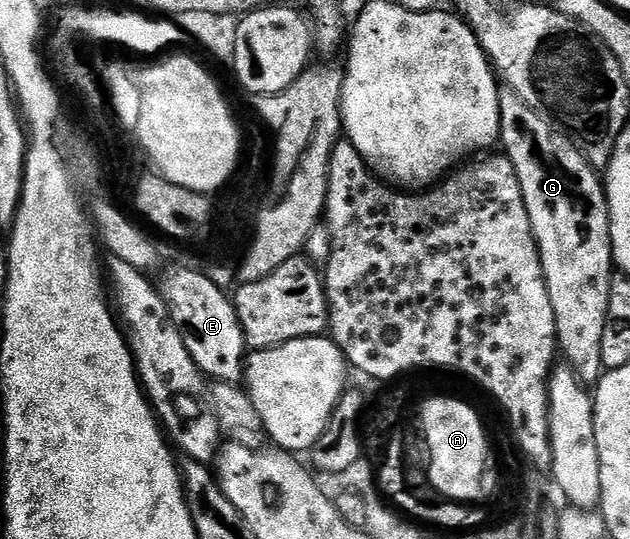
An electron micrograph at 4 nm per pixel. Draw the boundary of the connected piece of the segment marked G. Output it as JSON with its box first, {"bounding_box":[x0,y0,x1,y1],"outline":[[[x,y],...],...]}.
{"bounding_box":[498,89,614,384],"outline":[[[503,89],[498,95],[498,100],[500,102],[500,146],[506,149],[503,150],[505,157],[509,158],[510,163],[516,168],[516,176],[520,180],[520,192],[524,200],[524,208],[528,212],[528,220],[532,224],[532,232],[538,245],[538,255],[542,261],[542,275],[546,281],[548,296],[552,300],[552,312],[556,316],[556,332],[558,333],[557,349],[560,351],[561,357],[562,354],[566,357],[563,359],[574,370],[574,374],[579,381],[583,384],[597,383],[604,373],[602,357],[600,356],[600,340],[604,340],[604,324],[608,316],[612,259],[614,256],[610,247],[610,213],[608,212],[608,204],[606,203],[603,179],[600,177],[599,171],[590,166],[588,160],[584,160],[581,152],[571,144],[569,138],[553,122],[543,118],[541,114],[538,114],[532,108],[528,108],[511,90]]]}

